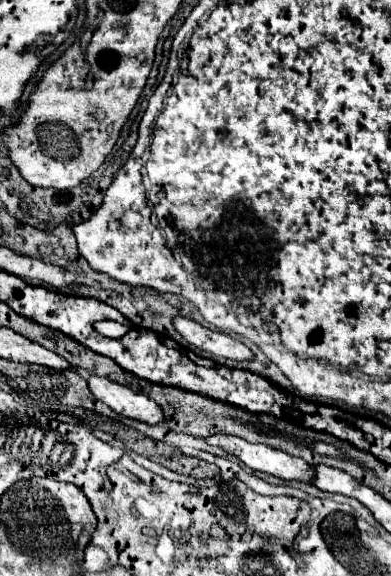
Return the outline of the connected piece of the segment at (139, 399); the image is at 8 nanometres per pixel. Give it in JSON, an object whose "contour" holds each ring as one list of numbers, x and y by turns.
{"contour":[[92,375,88,379,88,387,96,399,104,401,118,415,124,415,148,425,158,425,164,421,162,409,148,395,130,391,130,387,122,387,120,383,114,383,98,375]]}

